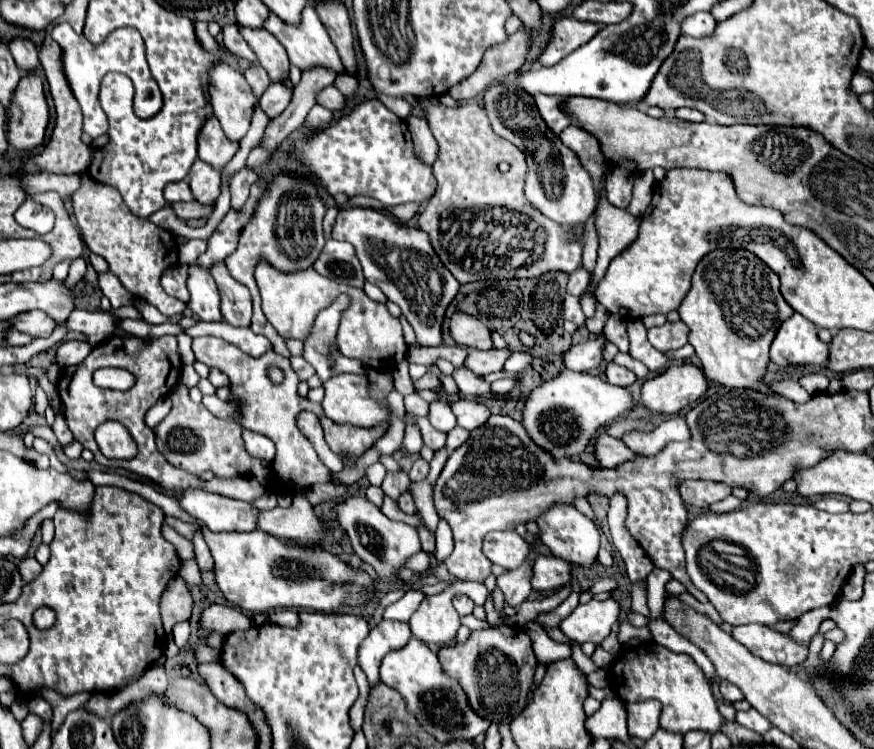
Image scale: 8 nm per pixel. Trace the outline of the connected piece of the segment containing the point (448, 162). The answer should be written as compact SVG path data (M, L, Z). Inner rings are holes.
M428 98L420 100L420 106L438 142L438 158L432 166L438 190L422 210L418 228L430 236L442 264L460 284L502 278L540 278L548 272L572 274L576 266L582 266L582 244L566 244L564 226L544 218L544 214L524 198L524 150L518 150L512 142L492 132L482 106L468 102L458 108L448 108L444 104L432 104ZM498 162L510 162L508 174L496 170ZM480 214L490 216L488 226L496 228L474 232L472 236L470 226Z

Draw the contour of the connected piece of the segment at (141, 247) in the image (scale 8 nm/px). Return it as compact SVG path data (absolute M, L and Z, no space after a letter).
M82 174L80 190L74 192L72 203L86 246L90 252L106 258L110 270L120 278L128 292L156 306L168 318L184 312L186 304L168 296L160 286L162 272L178 262L178 244L172 240L170 232L152 224L148 218L136 218L114 188L96 182L88 174Z

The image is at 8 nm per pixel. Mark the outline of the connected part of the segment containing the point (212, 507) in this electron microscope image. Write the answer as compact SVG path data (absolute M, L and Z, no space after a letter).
M186 490L178 502L190 516L202 520L212 532L252 532L258 528L256 514L260 510L250 502L232 500L204 490Z

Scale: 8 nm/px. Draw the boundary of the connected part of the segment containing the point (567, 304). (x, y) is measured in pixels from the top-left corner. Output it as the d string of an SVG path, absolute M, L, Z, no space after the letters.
M565 296L564 298L564 319L575 323L577 326L585 324L586 316L584 316L584 312L582 312L582 308L580 302L578 302L578 298L574 298L574 296Z

